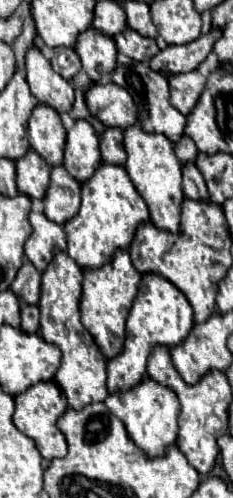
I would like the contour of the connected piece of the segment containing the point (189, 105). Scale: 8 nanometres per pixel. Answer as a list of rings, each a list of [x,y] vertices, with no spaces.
[[[192,70],[188,74],[168,76],[168,82],[172,106],[180,110],[184,116],[188,116],[194,110],[194,104],[198,102],[198,96],[206,86],[206,78],[198,70]]]

